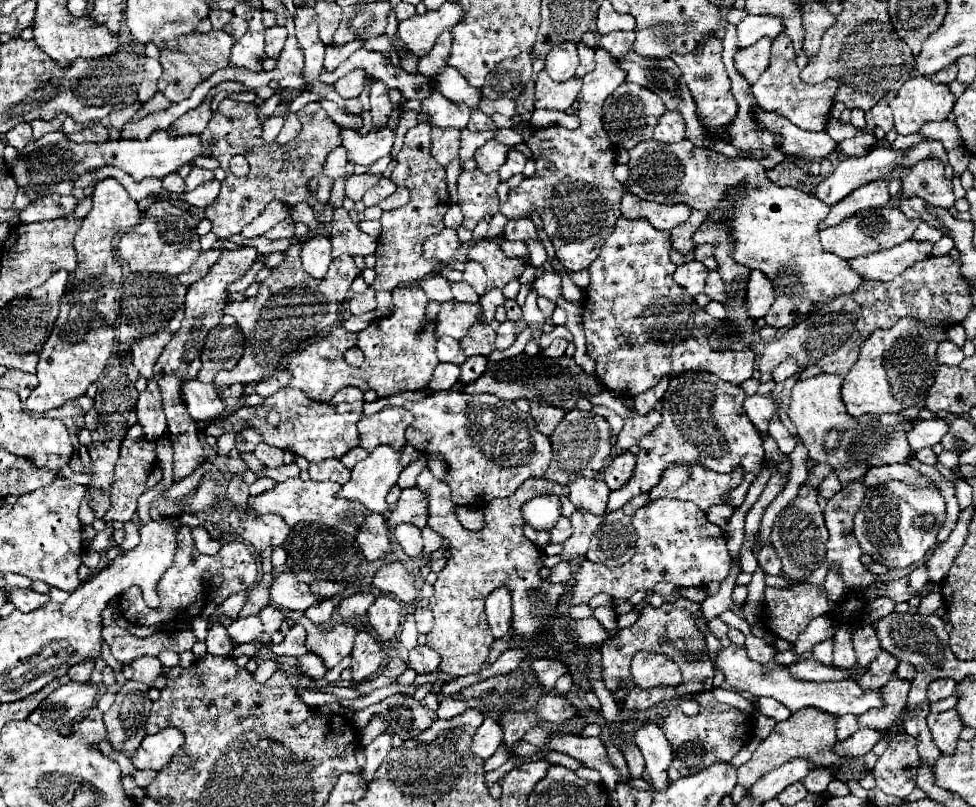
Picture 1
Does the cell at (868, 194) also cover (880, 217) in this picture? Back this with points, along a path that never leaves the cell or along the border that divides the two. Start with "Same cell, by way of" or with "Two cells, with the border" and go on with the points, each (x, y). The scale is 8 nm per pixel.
Two cells, with the border (821, 230), (825, 230), (830, 226), (836, 226), (836, 224), (839, 224), (847, 217), (853, 216), (857, 211), (886, 206)

